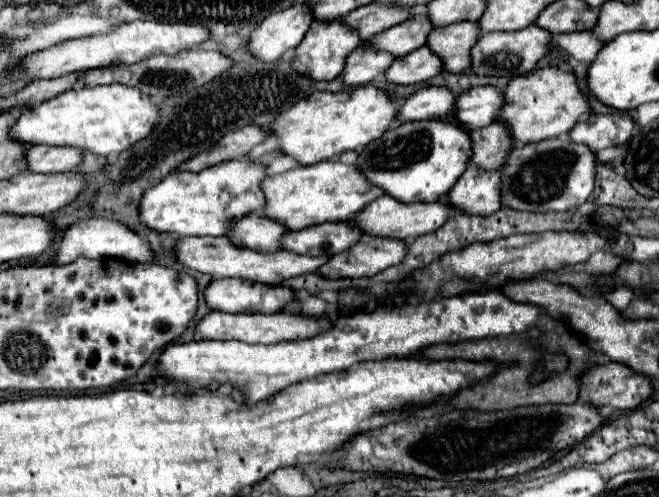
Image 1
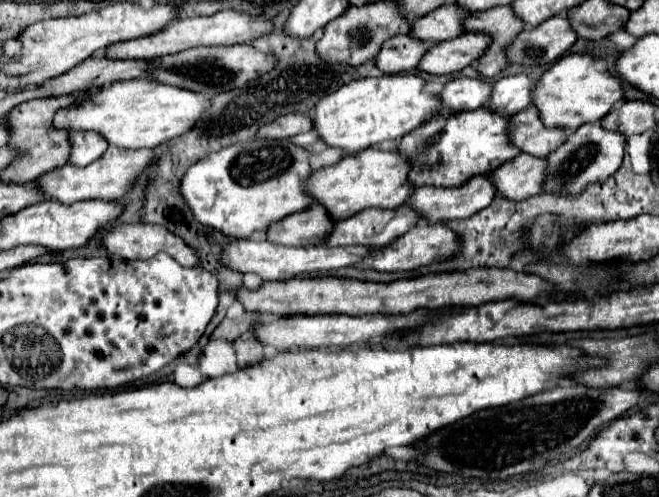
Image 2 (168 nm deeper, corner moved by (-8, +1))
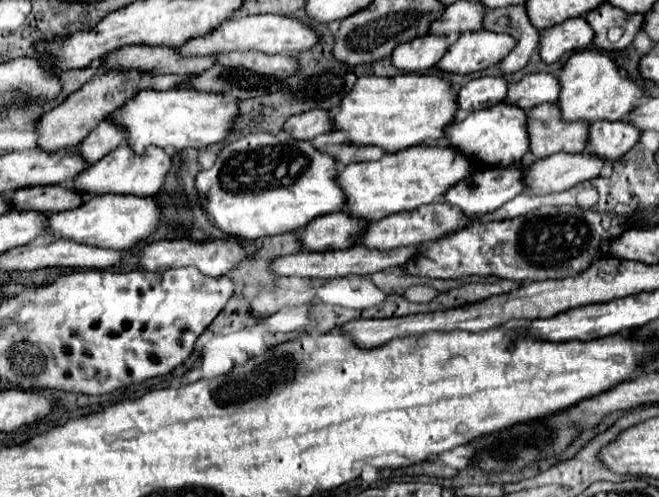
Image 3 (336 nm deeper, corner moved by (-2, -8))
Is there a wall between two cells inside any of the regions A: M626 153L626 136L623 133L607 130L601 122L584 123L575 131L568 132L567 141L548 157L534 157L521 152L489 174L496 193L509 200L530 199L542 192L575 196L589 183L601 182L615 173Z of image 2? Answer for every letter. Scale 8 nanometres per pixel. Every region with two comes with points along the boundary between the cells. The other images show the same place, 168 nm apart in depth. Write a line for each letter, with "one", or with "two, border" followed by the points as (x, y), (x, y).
A: two, border (546, 158), (546, 176), (542, 184), (544, 191)

